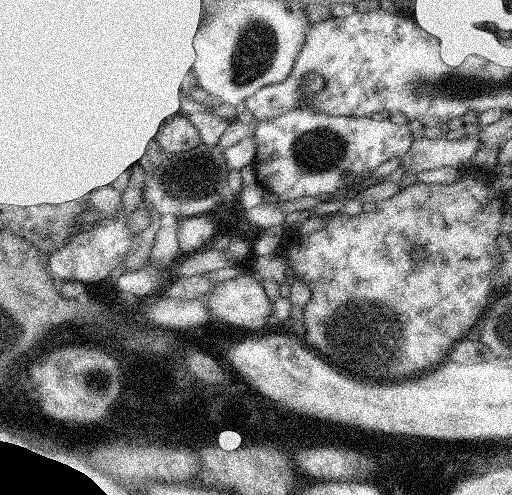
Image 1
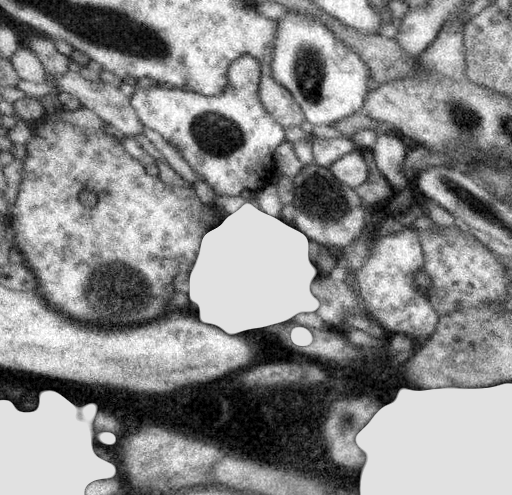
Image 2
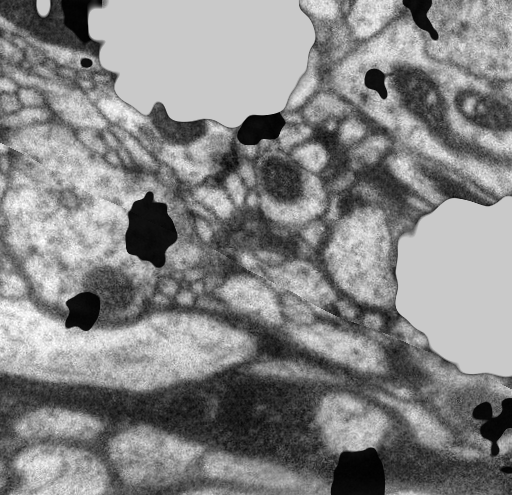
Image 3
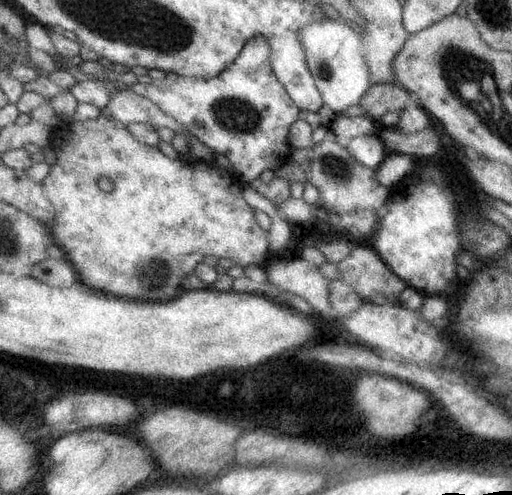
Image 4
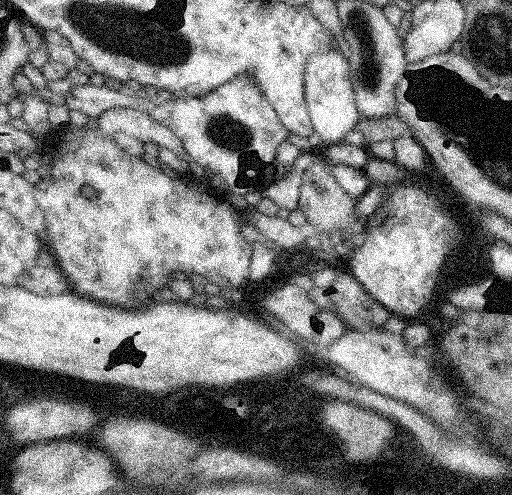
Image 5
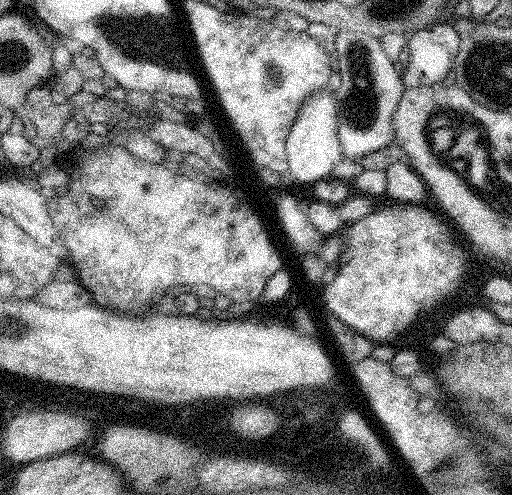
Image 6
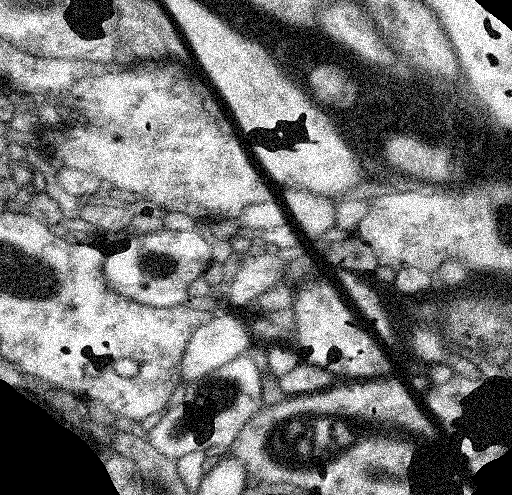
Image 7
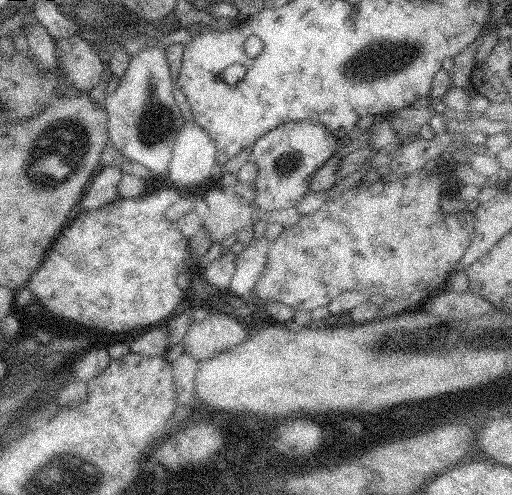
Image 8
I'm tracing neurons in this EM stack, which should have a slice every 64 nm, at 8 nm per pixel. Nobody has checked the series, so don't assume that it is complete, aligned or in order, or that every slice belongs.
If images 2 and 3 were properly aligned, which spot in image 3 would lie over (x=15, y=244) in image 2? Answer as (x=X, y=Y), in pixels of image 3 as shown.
(x=0, y=251)

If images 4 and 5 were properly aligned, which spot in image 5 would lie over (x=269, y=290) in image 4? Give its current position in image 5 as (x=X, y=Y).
(x=250, y=310)

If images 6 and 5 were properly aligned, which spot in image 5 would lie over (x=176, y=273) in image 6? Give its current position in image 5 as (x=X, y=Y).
(x=161, y=259)

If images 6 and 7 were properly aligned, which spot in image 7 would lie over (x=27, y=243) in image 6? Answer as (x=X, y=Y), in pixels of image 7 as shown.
(x=70, y=49)

